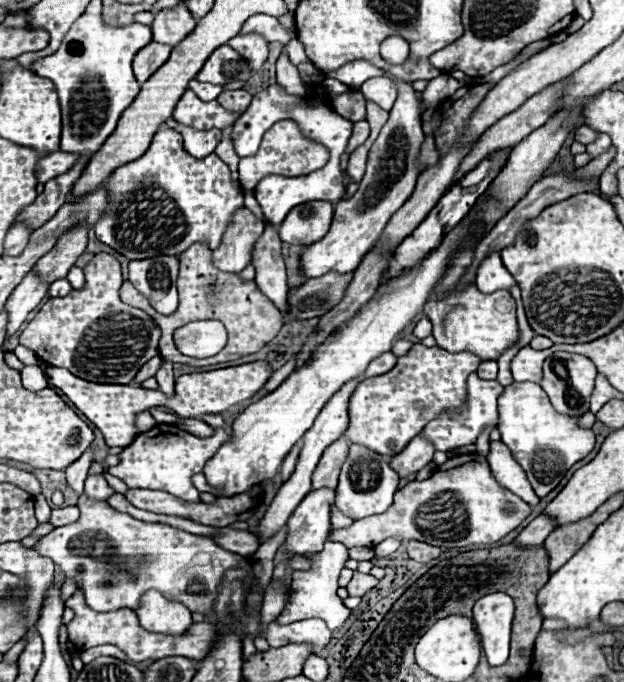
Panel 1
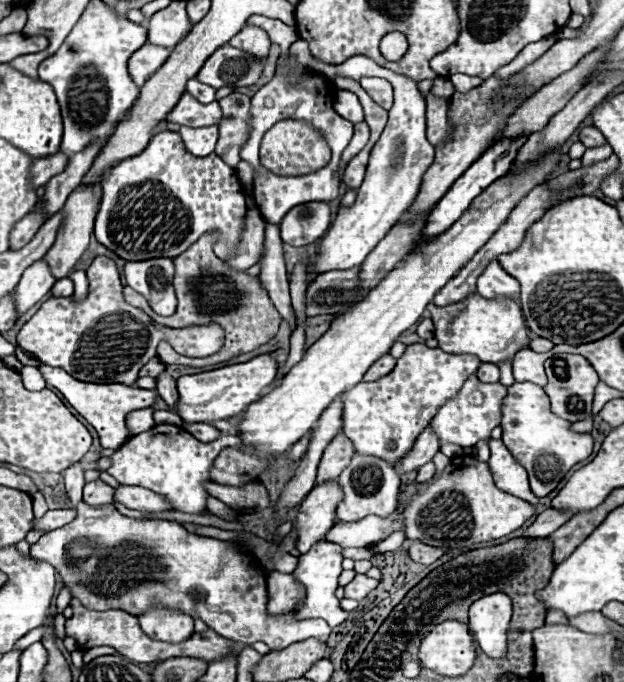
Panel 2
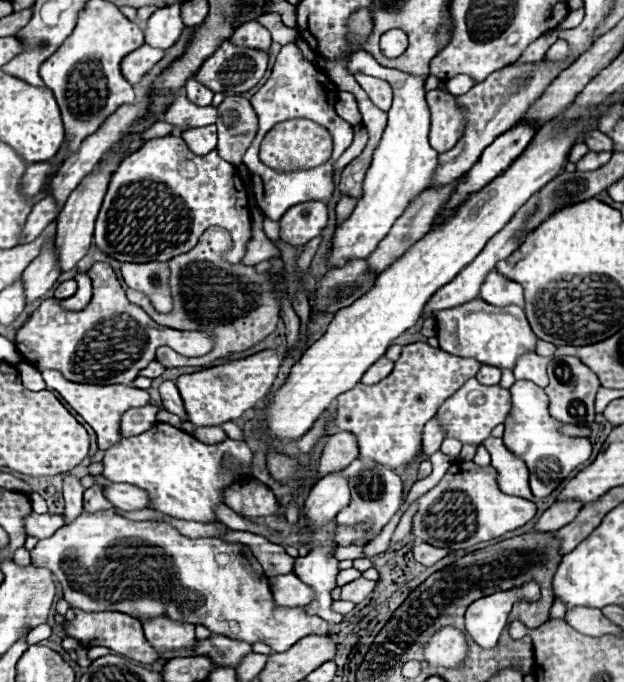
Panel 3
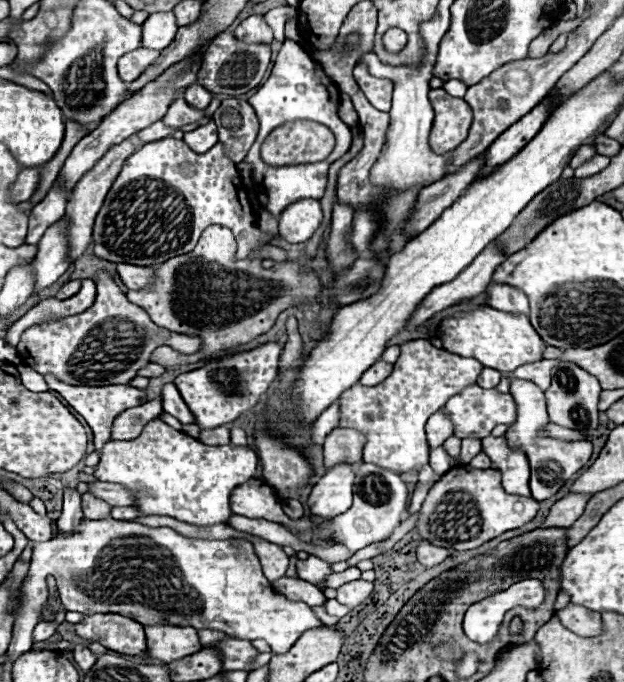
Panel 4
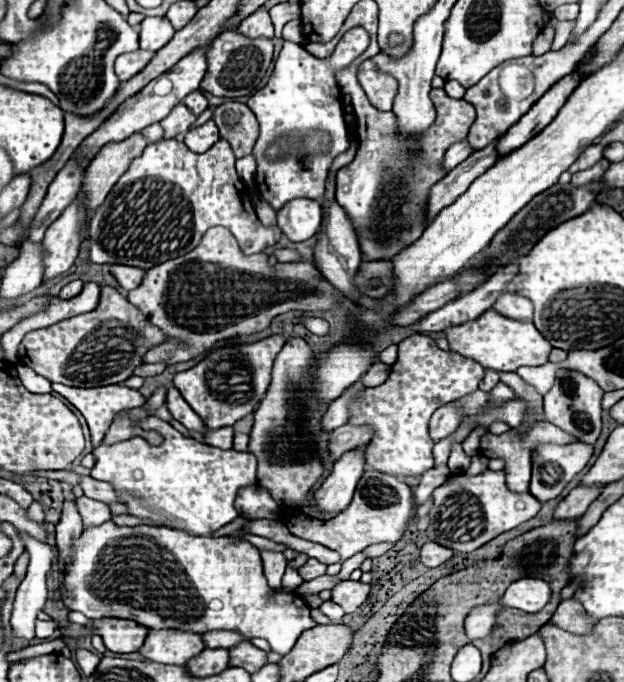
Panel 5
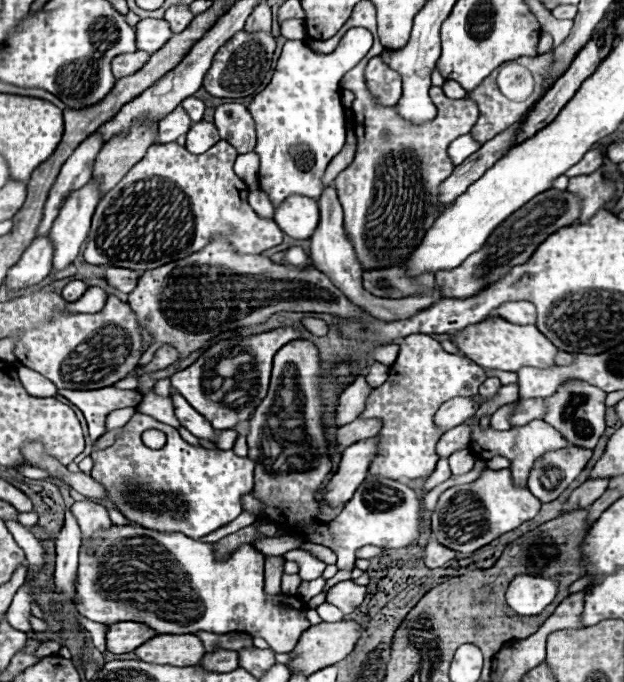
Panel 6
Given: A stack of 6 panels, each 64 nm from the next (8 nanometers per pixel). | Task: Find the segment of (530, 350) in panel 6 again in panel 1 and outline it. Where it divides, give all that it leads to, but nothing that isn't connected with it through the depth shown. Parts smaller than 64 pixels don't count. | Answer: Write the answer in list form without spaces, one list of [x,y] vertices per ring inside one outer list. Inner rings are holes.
[[[470,282],[466,290],[458,290],[458,294],[442,298],[442,302],[426,302],[424,312],[432,322],[432,336],[438,346],[448,352],[472,352],[482,360],[498,360],[498,356],[518,340],[516,304],[508,290],[482,294],[474,282]]]

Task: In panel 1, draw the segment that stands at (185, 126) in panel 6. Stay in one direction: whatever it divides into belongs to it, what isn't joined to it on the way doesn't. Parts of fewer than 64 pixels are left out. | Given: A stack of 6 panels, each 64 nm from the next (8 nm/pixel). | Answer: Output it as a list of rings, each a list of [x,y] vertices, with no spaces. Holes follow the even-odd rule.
[[[186,90],[180,102],[174,108],[172,118],[180,124],[186,124],[196,130],[212,130],[212,128],[226,128],[232,126],[238,118],[236,112],[224,110],[218,102],[202,102],[192,90]]]

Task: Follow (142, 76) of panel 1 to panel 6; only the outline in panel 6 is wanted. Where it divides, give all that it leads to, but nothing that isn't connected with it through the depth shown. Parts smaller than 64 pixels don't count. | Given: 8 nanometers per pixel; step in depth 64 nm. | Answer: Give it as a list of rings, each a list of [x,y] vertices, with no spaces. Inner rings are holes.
[[[136,50],[132,54],[120,54],[112,60],[112,72],[116,78],[130,76],[130,74],[138,72],[148,62],[148,58],[150,58],[150,54],[142,54],[142,50]]]

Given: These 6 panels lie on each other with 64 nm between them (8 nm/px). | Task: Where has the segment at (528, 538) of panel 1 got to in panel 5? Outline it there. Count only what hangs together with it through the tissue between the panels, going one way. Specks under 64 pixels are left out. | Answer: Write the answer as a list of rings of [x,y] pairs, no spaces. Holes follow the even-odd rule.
[[[596,486],[596,488],[574,488],[556,506],[552,520],[576,520],[576,518],[580,518],[586,512],[586,508],[590,506],[590,502],[594,502],[594,498],[598,498],[600,492],[602,492],[602,486]]]

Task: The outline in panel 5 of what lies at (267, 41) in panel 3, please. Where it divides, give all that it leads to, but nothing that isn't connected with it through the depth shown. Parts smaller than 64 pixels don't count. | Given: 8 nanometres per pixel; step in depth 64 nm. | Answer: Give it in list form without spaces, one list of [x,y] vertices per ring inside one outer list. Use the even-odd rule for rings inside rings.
[[[258,8],[254,14],[250,14],[250,18],[246,18],[238,26],[236,32],[244,34],[248,38],[274,38],[274,28],[272,28],[270,16],[262,8]]]

